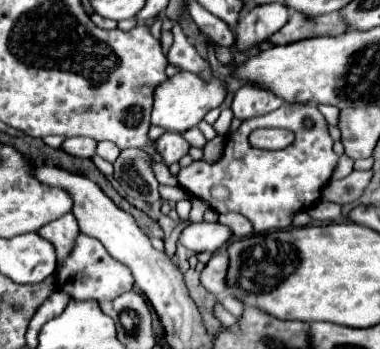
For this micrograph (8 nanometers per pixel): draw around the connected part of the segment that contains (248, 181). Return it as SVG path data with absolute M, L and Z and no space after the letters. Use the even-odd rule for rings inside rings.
M283 103L277 111L251 117L243 121L237 131L229 133L225 141L225 151L215 163L193 161L189 167L179 171L179 183L193 193L209 201L217 213L235 211L247 217L253 225L253 233L269 233L277 229L289 229L295 213L307 211L315 201L321 199L325 185L331 181L331 175L337 167L339 157L333 151L333 139L327 131L327 121L315 105L291 105ZM305 121L311 121L311 127L305 127ZM259 127L283 127L295 133L295 141L281 151L265 151L249 145L249 133ZM213 185L225 185L229 189L227 201L217 201L211 197Z

